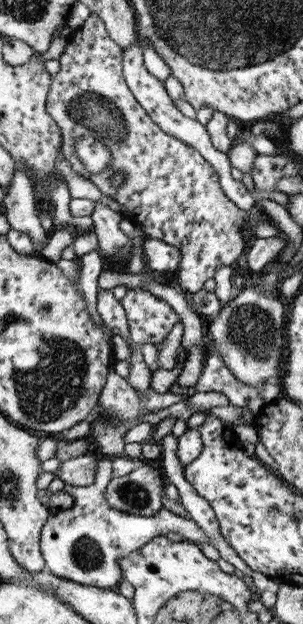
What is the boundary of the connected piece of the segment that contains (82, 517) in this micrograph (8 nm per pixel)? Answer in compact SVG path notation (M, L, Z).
M101 459L98 461L94 480L89 486L76 487L69 484L62 486L61 491L72 496L73 505L71 508L52 507L49 510L49 518L41 527L39 550L44 560L44 570L57 578L81 583L83 586L109 589L119 584L122 579L119 559L141 548L141 544L149 542L156 536L176 532L187 542L209 542L205 532L194 520L179 517L164 507L153 516L135 518L129 513L109 507L103 494L111 477L112 462L109 459Z

